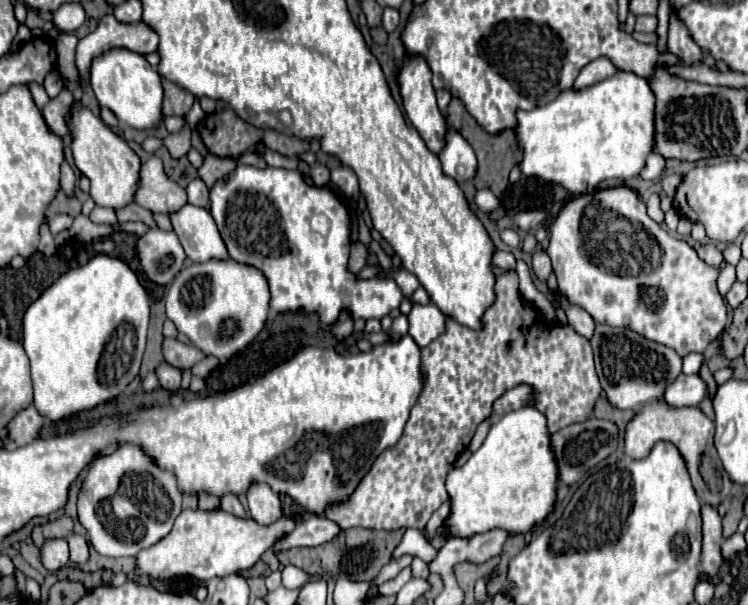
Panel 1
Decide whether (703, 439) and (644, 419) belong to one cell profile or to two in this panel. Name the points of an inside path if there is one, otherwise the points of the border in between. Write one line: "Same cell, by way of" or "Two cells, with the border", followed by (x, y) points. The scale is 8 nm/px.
Same cell, by way of (698, 433)

